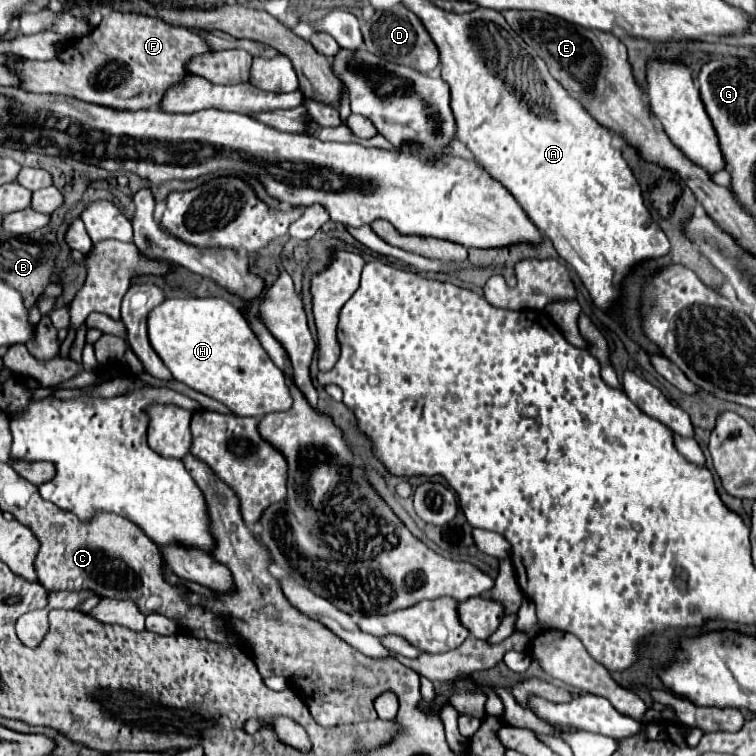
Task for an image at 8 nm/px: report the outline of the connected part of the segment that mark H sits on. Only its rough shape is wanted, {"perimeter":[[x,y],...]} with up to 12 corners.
{"perimeter":[[168,298],[148,340],[172,376],[236,416],[292,406],[240,310]]}

